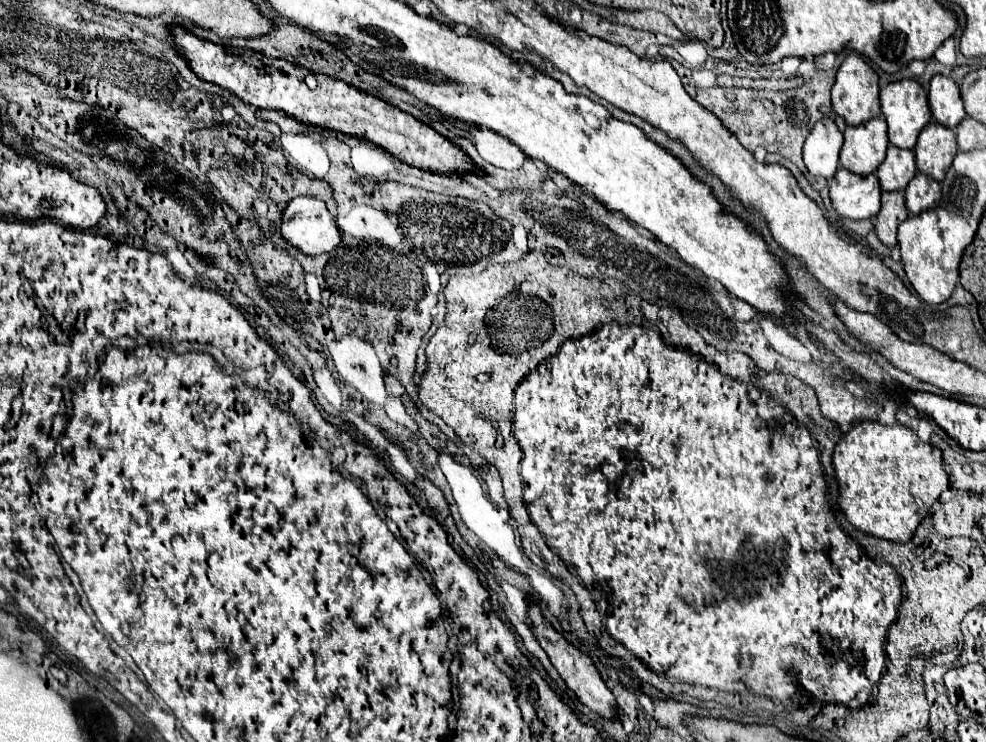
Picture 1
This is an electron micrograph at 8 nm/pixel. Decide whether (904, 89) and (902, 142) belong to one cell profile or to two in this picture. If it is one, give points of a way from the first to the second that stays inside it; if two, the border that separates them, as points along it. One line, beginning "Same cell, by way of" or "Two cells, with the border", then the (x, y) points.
Same cell, by way of (901, 123), (906, 136)

